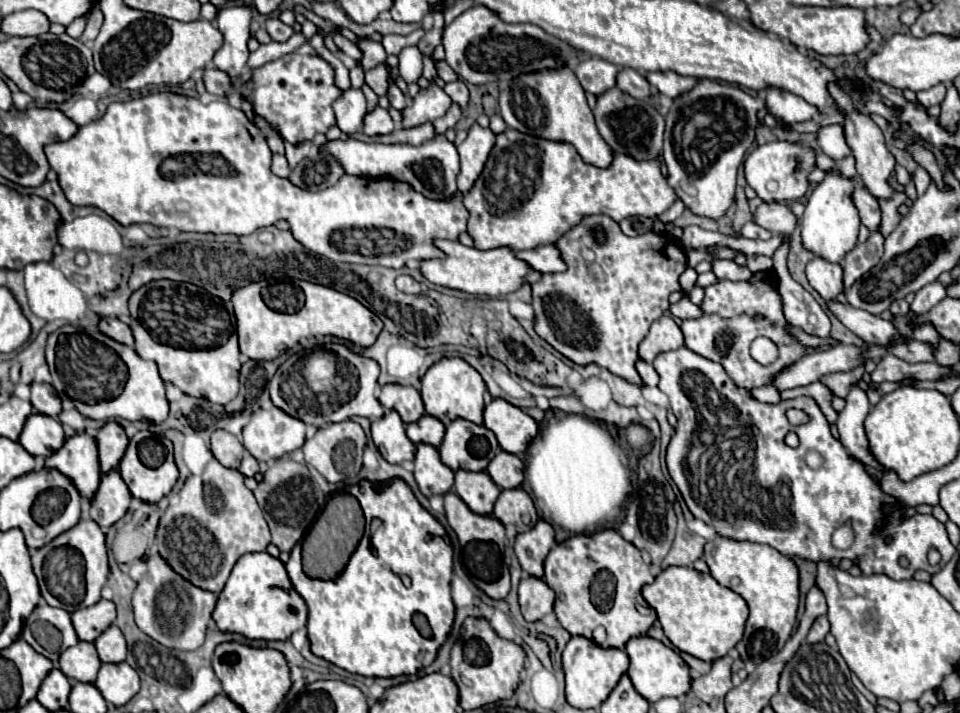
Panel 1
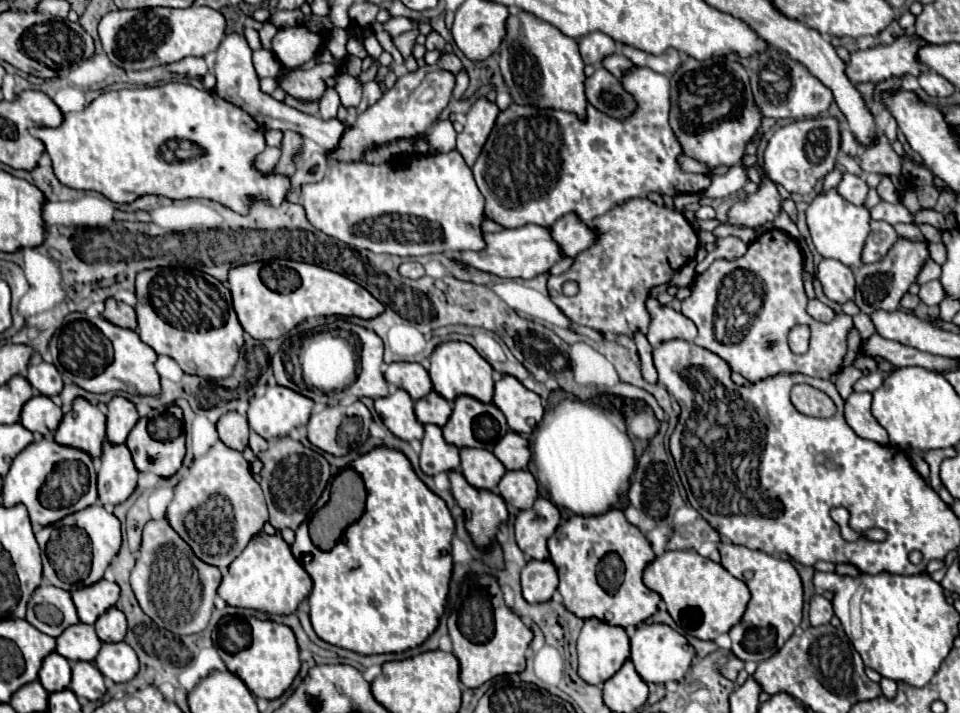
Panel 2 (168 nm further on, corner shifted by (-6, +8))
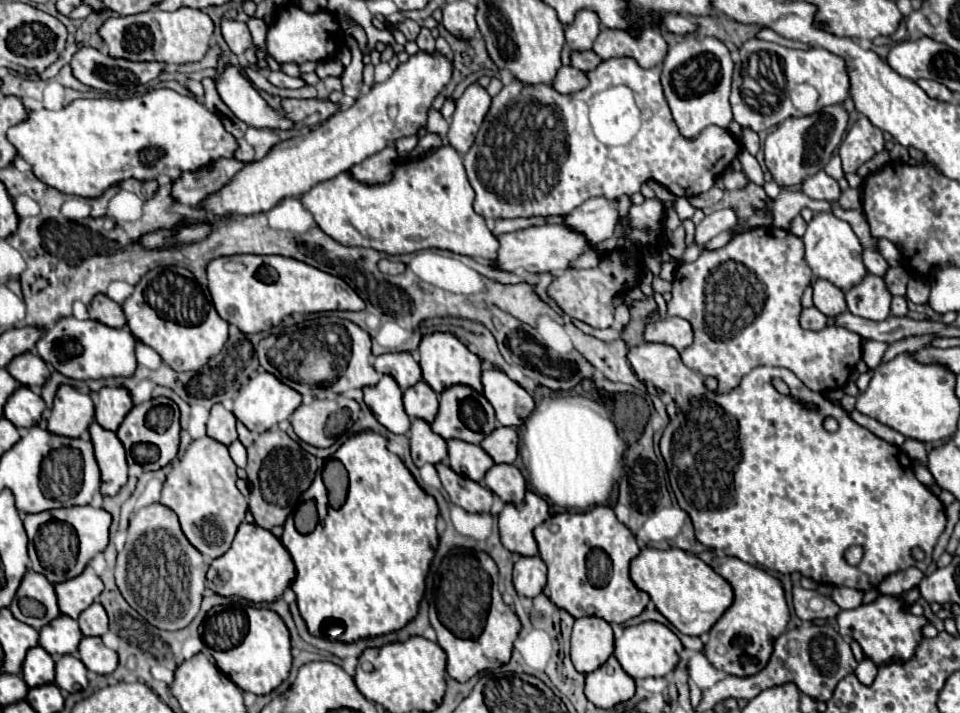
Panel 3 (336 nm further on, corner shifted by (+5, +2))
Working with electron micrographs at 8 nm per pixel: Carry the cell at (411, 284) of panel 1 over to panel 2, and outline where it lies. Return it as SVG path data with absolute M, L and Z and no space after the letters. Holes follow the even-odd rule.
M414 260L404 262L398 270L400 270L400 274L402 274L404 278L412 278L412 280L418 280L418 278L424 276L424 266L422 266L420 262L414 262Z

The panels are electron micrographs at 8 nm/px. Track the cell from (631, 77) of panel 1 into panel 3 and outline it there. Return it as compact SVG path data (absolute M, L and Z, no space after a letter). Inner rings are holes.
M583 50L583 52L571 52L571 64L579 70L593 70L593 66L601 64L601 58L597 58L597 54L593 54L593 50Z

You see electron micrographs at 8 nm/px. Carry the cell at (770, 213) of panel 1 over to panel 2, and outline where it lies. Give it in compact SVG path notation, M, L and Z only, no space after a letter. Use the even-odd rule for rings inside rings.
M764 178L760 182L760 190L756 194L748 194L744 200L736 202L728 216L730 224L744 226L762 226L766 222L774 222L782 212L782 196L778 194L774 184L768 184Z

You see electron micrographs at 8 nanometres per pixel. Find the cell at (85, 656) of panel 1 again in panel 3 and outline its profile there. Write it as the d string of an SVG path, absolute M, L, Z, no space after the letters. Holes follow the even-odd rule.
M59 614L55 620L39 630L39 644L53 656L75 654L81 638L83 634L79 624L65 614Z

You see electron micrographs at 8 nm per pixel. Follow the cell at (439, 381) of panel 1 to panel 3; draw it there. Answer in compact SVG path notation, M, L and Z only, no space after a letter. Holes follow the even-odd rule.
M451 332L427 334L427 336L421 338L419 352L421 352L419 364L421 364L421 370L423 370L423 380L429 382L429 386L437 394L441 394L445 388L449 388L453 384L465 384L465 386L473 386L473 390L483 390L481 360L455 334L451 334Z

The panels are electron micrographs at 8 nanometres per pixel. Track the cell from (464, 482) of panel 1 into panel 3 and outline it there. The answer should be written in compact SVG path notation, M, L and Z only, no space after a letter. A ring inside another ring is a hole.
M453 438L447 442L447 446L449 446L449 466L457 474L471 478L475 482L481 482L485 472L495 464L493 458L489 458L489 454L479 444Z

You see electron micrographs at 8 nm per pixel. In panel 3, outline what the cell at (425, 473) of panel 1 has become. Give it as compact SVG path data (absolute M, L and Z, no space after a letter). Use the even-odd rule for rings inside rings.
M415 418L411 422L411 458L421 468L423 464L443 462L447 458L447 442L431 430L431 426Z

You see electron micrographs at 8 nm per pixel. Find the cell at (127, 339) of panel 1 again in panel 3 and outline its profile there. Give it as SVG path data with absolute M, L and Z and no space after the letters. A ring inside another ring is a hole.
M97 294L91 300L89 306L89 318L113 326L113 328L123 328L125 326L125 314L121 310L121 306L117 302L113 302L111 298L107 298L105 294Z

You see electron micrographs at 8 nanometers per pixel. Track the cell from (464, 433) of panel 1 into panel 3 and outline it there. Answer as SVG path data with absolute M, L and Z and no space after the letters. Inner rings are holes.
M455 384L455 386L449 386L449 388L443 390L441 400L439 400L437 418L431 422L433 432L441 434L445 440L459 438L459 440L465 440L465 442L471 442L471 444L479 444L481 438L491 434L497 426L499 424L495 420L493 406L489 404L489 400L483 394L475 392L473 388L469 388L465 384Z

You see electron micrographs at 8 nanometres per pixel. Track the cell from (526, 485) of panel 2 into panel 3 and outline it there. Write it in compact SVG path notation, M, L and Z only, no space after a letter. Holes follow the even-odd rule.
M495 464L487 470L483 484L491 488L503 502L521 502L527 492L527 484L523 474L515 464Z

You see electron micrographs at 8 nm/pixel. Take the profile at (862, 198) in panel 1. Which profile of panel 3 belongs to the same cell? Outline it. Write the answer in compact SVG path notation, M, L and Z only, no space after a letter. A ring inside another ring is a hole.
M823 170L805 178L805 182L801 184L801 190L813 200L839 200L841 196L837 180L829 178Z

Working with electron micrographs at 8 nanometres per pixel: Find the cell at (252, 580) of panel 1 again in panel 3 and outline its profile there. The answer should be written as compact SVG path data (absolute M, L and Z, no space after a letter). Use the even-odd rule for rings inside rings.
M241 522L229 550L211 562L207 572L207 584L213 592L221 596L243 596L253 602L277 600L293 578L295 564L289 550L269 530L249 522Z

